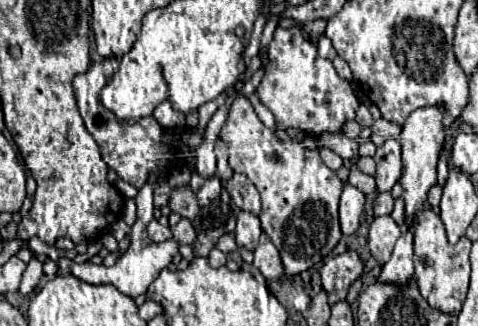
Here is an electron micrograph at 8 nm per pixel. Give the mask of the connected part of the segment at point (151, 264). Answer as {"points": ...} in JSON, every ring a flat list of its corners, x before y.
{"points":[[152,175,152,179,150,179,148,183,145,183,144,187,138,191,138,197,135,197,136,223,134,223,132,227,129,227,123,222,119,223,118,220,110,228,110,233,113,235,113,232,115,232,115,236,117,236,117,228,122,228,122,234,129,234,131,239,128,251,126,251,112,267,94,265,94,263,82,263,82,265,78,265,78,263,74,263,73,260,62,257,56,260,59,269,62,271,66,270,70,275,74,275,74,277,78,277,78,279,82,279,82,281,86,281,86,283,92,283,92,285,112,283,116,289,120,289,120,293,124,293,124,295,128,295,128,297,132,297,132,299,136,299,138,295,144,295,146,289,148,289,148,285,156,279,156,275,158,275,164,267,168,267,168,265,172,263,174,255,178,253,178,243,176,243,174,239,168,239,168,241,158,243,158,245,148,239,147,225,154,218,154,191,160,183,162,183,160,175]]}

